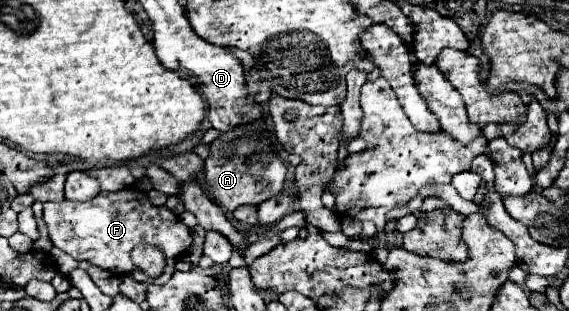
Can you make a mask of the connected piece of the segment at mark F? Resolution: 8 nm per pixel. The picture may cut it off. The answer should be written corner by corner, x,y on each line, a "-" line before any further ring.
127,188
119,192
101,192
101,196
89,202
73,202
73,200
49,202
45,204
43,220
47,222
49,238
57,248
67,252
71,258
87,260
93,266
111,272
113,276
121,276
119,272
123,272
123,276
135,272
129,254
137,244
147,242
159,246
167,256
167,266
163,276
153,282
161,286
173,276
177,258
181,258
193,242
191,230
179,220
179,216
175,216
165,206
161,208
153,206
147,194
137,188

